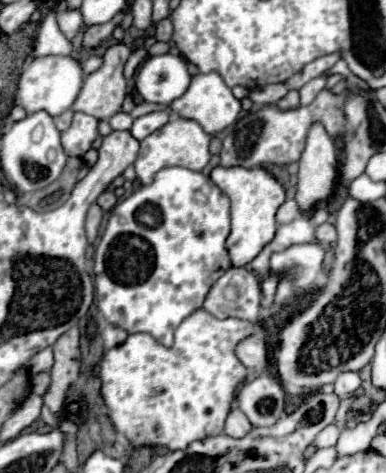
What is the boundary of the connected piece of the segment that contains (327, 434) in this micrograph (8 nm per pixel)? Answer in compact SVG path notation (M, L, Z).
M332 424L332 426L326 426L326 428L316 436L316 440L314 440L316 448L330 448L330 446L334 446L336 440L338 440L338 434L340 434L340 430L338 430L334 424Z

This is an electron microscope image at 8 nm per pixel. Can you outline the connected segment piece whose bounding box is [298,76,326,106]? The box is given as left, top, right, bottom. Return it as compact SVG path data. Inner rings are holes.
M318 76L318 78L310 80L308 84L304 84L304 86L298 90L298 92L300 92L300 104L302 104L302 106L308 106L324 86L326 86L326 78L324 78L324 76Z

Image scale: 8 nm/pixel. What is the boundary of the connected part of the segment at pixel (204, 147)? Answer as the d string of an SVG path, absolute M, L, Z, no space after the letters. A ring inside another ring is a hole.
M186 118L170 120L160 130L156 130L154 134L150 134L148 138L144 138L140 142L140 152L138 152L138 158L134 162L138 180L142 184L150 184L154 174L160 172L162 168L168 168L168 166L182 166L182 168L200 172L210 162L208 146L210 146L212 138L214 136L204 132L204 128L198 122L194 122L194 120L186 120Z

